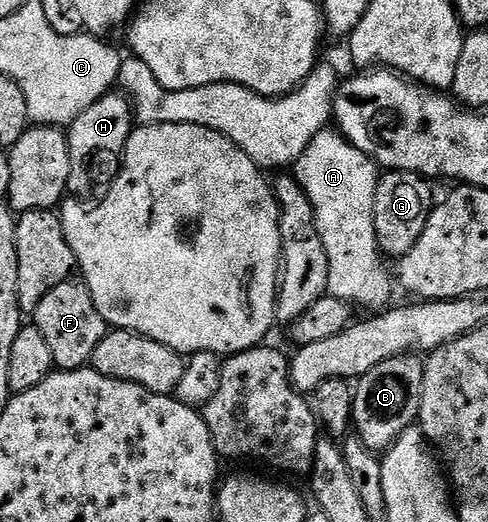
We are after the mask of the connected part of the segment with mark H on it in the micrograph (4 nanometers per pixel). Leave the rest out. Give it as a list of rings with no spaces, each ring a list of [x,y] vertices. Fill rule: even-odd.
[[[111,90],[110,94],[100,97],[96,105],[88,105],[76,121],[72,121],[66,131],[68,153],[70,154],[70,172],[68,173],[67,192],[72,196],[86,195],[90,191],[90,166],[101,155],[121,156],[126,149],[128,137],[133,133],[136,124],[134,109],[129,99],[121,90]]]

